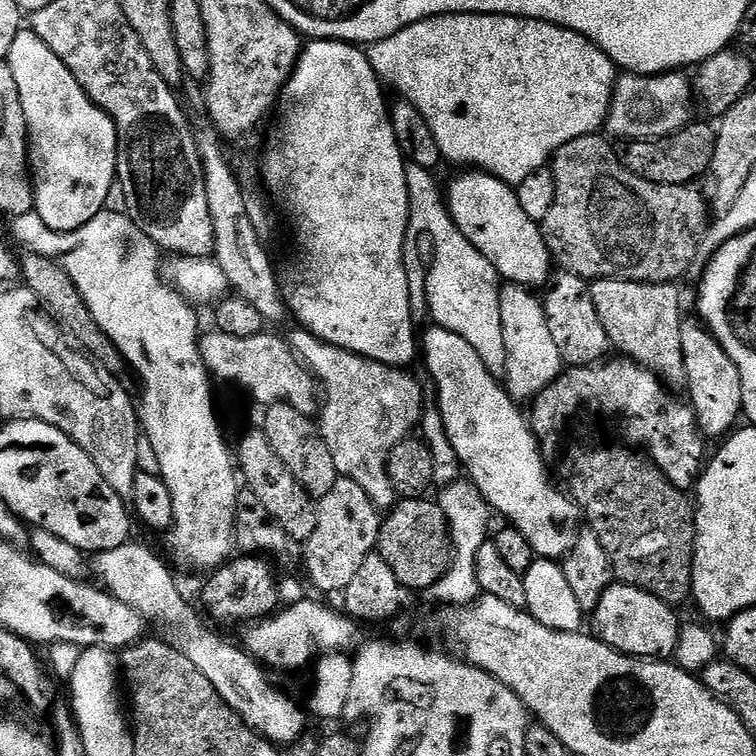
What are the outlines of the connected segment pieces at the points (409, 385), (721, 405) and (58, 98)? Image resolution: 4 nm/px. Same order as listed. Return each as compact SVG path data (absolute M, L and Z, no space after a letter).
M311 334L303 338L304 348L308 351L302 356L303 363L318 381L322 393L322 403L318 408L320 436L334 457L337 473L343 479L358 482L377 508L395 508L398 493L388 477L388 456L394 446L413 435L412 427L420 420L424 392L419 382L407 376L407 371L344 348L335 348Z
M685 319L682 328L682 358L686 362L687 399L696 412L696 421L705 437L720 436L724 438L737 427L744 410L744 391L738 366L722 350L722 346L712 337L707 327L701 326L695 319Z
M21 30L10 46L6 61L14 70L14 82L18 82L18 94L22 98L22 110L28 123L28 158L32 187L36 194L34 212L38 219L55 232L73 232L99 212L105 211L106 194L116 174L116 127L100 107L78 86L74 74L66 70L62 58L42 42L31 30Z

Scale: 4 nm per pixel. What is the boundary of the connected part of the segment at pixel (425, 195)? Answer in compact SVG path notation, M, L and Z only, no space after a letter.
M407 163L408 230L411 235L428 234L433 242L433 260L427 267L424 292L431 320L451 330L474 347L492 377L503 379L506 347L500 318L502 282L496 268L470 242L448 212L447 203L429 169Z

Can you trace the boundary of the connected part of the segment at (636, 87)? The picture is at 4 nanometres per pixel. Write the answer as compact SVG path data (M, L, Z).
M680 70L661 72L659 76L617 75L616 84L612 87L612 101L608 107L607 131L612 131L616 136L625 136L625 141L635 142L637 140L655 140L657 136L669 136L693 123L694 93L692 80L684 76L687 75Z

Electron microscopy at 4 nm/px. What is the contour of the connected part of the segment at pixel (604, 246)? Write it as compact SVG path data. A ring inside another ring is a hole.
M593 134L574 138L574 142L566 142L557 150L556 155L550 161L550 171L556 183L556 193L554 194L554 206L550 206L550 214L542 222L544 241L550 250L553 261L563 271L578 274L583 280L589 282L593 280L633 280L643 284L666 284L679 281L679 276L691 266L696 260L696 239L700 236L700 231L709 223L710 204L703 191L699 192L692 184L655 184L638 174L634 174L625 166L623 159L603 140L603 135Z

